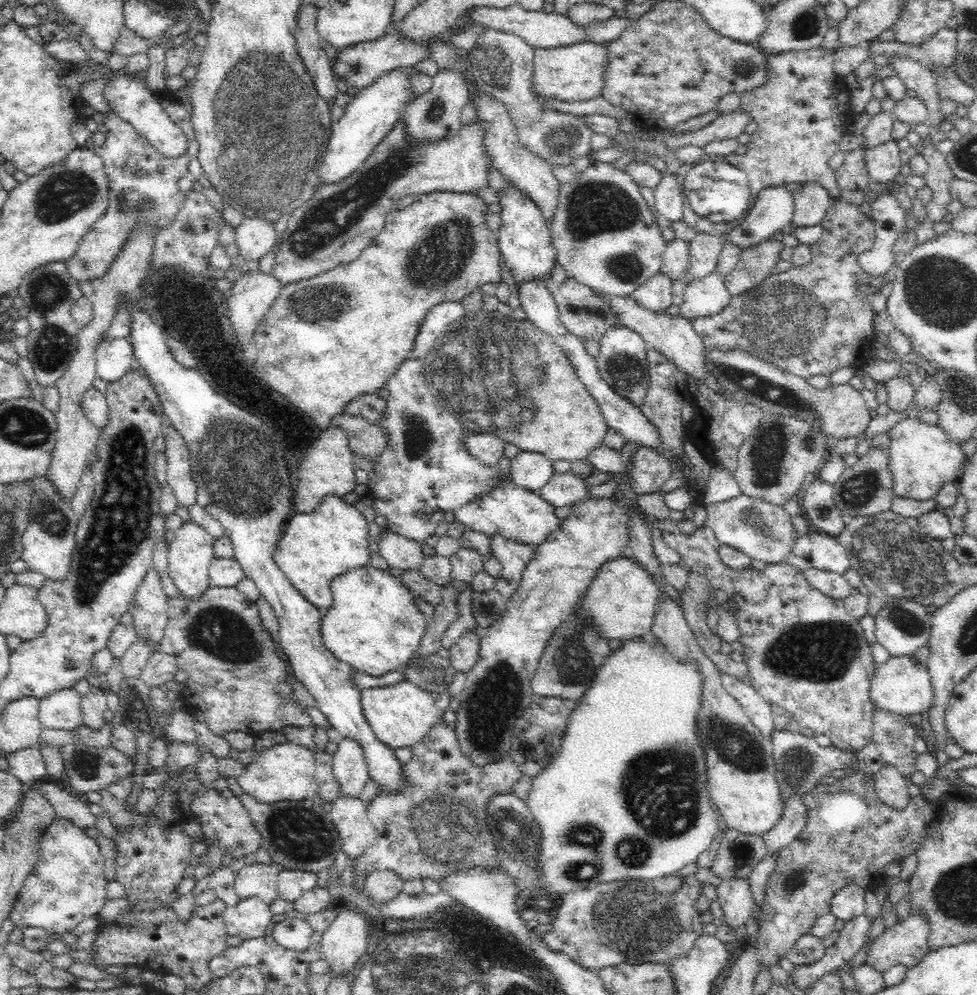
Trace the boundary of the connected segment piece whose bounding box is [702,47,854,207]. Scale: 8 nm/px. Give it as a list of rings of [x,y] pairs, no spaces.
[[[817,47],[810,50],[791,51],[780,55],[770,55],[770,58],[768,58],[768,65],[770,65],[771,68],[767,72],[767,79],[763,83],[760,83],[759,85],[756,85],[747,91],[741,92],[739,108],[743,108],[743,112],[747,112],[748,117],[752,118],[752,121],[758,123],[758,131],[751,135],[751,140],[745,147],[746,154],[739,152],[734,155],[720,157],[706,155],[702,158],[702,160],[720,160],[720,162],[728,163],[732,166],[737,166],[738,168],[742,169],[747,174],[747,179],[751,190],[750,207],[754,204],[754,201],[756,200],[758,194],[760,194],[761,190],[766,188],[778,188],[780,186],[785,186],[788,184],[788,182],[798,182],[801,184],[807,183],[808,181],[816,181],[824,188],[828,189],[828,192],[833,196],[834,199],[839,198],[840,188],[835,181],[834,172],[827,167],[826,162],[828,162],[828,160],[830,160],[830,158],[832,158],[832,156],[838,152],[840,144],[845,142],[845,139],[849,137],[846,124],[848,124],[848,116],[850,116],[850,114],[854,114],[854,107],[850,106],[849,104],[850,90],[845,84],[845,79],[838,76],[838,74],[835,72],[833,51],[829,50],[828,48]]]

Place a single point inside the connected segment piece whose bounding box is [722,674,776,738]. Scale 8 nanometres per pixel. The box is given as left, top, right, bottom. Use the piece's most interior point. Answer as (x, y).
(758, 710)

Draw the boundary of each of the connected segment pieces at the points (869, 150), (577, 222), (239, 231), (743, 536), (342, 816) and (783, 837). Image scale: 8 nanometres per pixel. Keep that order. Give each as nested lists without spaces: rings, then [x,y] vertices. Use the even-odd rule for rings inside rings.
[[[889,141],[861,148],[869,178],[878,182],[892,182],[902,168],[906,157],[901,154],[902,143]]]
[[[591,161],[579,176],[568,182],[558,183],[556,206],[549,222],[555,262],[564,269],[567,279],[587,286],[596,295],[629,296],[649,278],[654,277],[663,264],[662,253],[667,240],[662,236],[654,211],[640,193],[640,185],[625,170],[613,163]]]
[[[261,218],[244,219],[235,227],[234,234],[233,244],[238,248],[238,254],[244,261],[259,261],[279,241],[279,236],[274,231],[274,224]]]
[[[743,493],[734,499],[708,506],[706,519],[721,544],[732,546],[744,552],[751,560],[762,560],[766,564],[784,563],[798,539],[792,516],[783,506],[752,499]]]
[[[342,796],[333,802],[330,811],[341,838],[341,849],[352,860],[357,859],[377,841],[376,829],[367,814],[367,805],[359,798]]]
[[[792,793],[785,800],[784,814],[780,822],[762,835],[768,845],[768,851],[776,853],[782,847],[788,847],[804,830],[806,824],[808,824],[808,809],[803,796],[800,793]]]

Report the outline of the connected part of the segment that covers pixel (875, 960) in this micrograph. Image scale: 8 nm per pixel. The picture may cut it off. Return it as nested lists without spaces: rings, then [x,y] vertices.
[[[911,912],[904,922],[884,929],[868,944],[864,965],[880,974],[897,964],[906,969],[917,966],[931,952],[928,931],[928,923]]]

